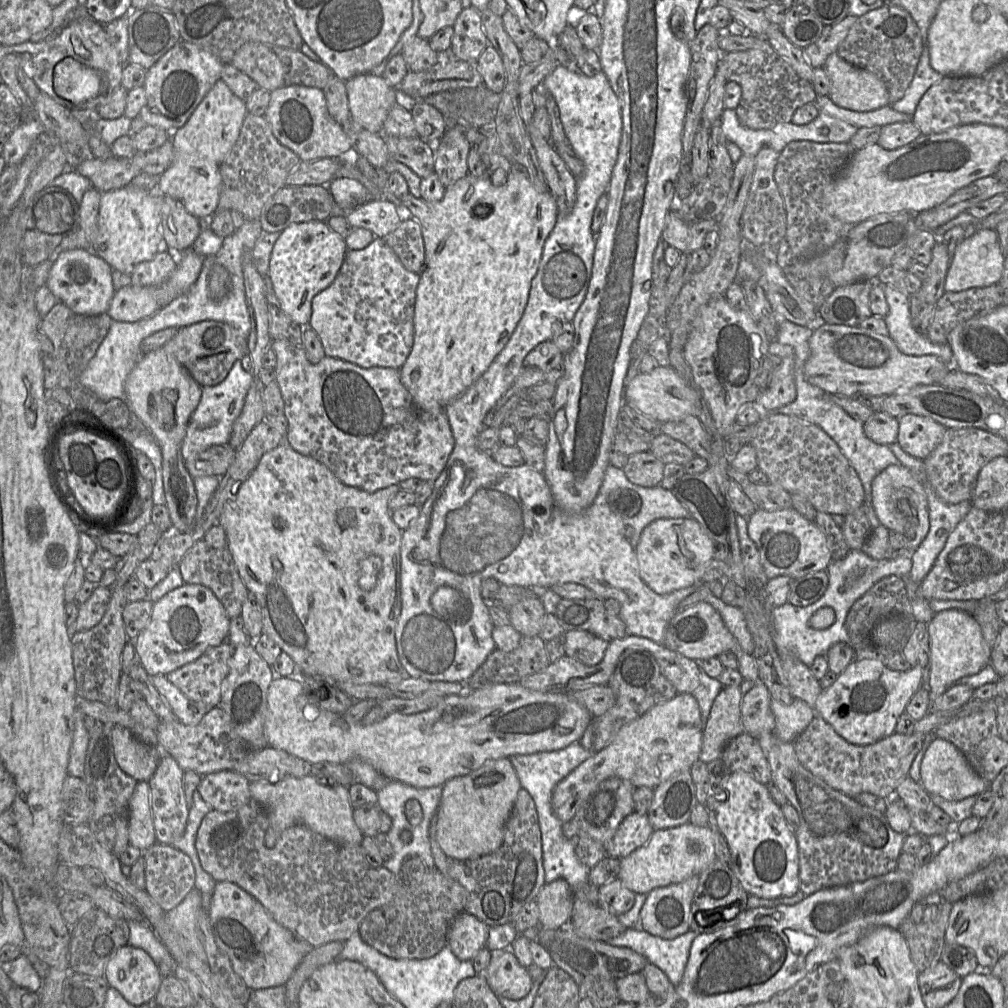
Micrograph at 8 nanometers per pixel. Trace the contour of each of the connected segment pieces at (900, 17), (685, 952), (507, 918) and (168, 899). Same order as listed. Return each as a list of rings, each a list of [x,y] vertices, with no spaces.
[[[891,3],[858,17],[837,49],[838,55],[846,62],[875,74],[885,83],[890,104],[904,96],[922,51],[923,43],[917,24],[905,9]]]
[[[636,894],[634,906],[628,912],[618,916],[620,923],[627,929],[619,936],[606,942],[612,946],[630,948],[636,953],[644,956],[649,963],[662,970],[669,981],[676,986],[683,977],[684,969],[690,953],[690,947],[698,933],[689,930],[674,939],[663,939],[638,928],[640,922],[640,911],[646,898],[647,894]]]
[[[521,787],[511,814],[504,826],[501,846],[494,852],[458,860],[447,856],[436,840],[437,812],[429,826],[431,852],[436,868],[444,875],[457,881],[467,893],[464,912],[477,917],[488,926],[514,923],[522,908],[536,899],[545,885],[542,860],[541,831],[538,813],[531,795]]]
[[[154,843],[143,851],[145,860],[145,891],[165,911],[180,904],[195,887],[195,869],[183,851],[169,844]]]

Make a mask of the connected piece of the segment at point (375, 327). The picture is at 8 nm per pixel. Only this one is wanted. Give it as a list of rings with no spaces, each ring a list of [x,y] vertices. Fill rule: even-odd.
[[[382,237],[361,250],[348,250],[329,287],[312,300],[310,327],[319,336],[325,355],[362,368],[400,369],[414,342],[416,288],[420,274],[408,271]]]

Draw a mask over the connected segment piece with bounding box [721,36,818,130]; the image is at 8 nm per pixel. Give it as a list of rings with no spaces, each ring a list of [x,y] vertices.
[[[758,36],[753,48],[746,51],[723,53],[721,61],[727,67],[727,80],[736,82],[742,89],[742,95],[737,106],[736,114],[739,122],[750,129],[771,129],[782,123],[790,123],[795,111],[810,103],[815,103],[818,94],[812,84],[801,77],[794,69],[773,49],[765,37]]]

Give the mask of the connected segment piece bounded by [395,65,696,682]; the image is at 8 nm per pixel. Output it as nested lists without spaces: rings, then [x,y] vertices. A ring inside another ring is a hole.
[[[557,65],[553,71],[543,80],[541,89],[553,96],[555,99],[559,111],[560,117],[562,121],[562,125],[564,128],[565,135],[567,137],[568,143],[572,147],[575,154],[582,160],[584,164],[584,172],[580,177],[577,177],[576,183],[576,202],[572,209],[572,211],[566,215],[558,215],[557,221],[554,229],[550,233],[547,238],[544,249],[542,252],[542,258],[538,267],[538,271],[533,278],[530,286],[528,302],[524,313],[518,322],[512,336],[509,341],[503,348],[503,350],[496,356],[494,361],[491,363],[489,368],[460,396],[451,401],[446,407],[446,413],[448,416],[449,424],[455,439],[455,445],[452,453],[450,454],[448,461],[446,463],[445,468],[438,476],[438,478],[434,482],[434,487],[432,494],[420,507],[420,514],[417,519],[410,524],[410,526],[402,531],[402,540],[401,540],[401,575],[400,575],[400,591],[401,591],[401,602],[402,608],[399,619],[396,625],[395,638],[396,638],[396,647],[399,660],[407,675],[412,678],[419,678],[427,681],[444,681],[444,682],[467,682],[467,680],[474,674],[474,672],[484,663],[488,655],[496,649],[496,645],[492,638],[492,631],[494,625],[492,623],[491,617],[489,615],[489,610],[487,603],[481,596],[481,584],[483,580],[487,578],[493,578],[497,580],[502,585],[507,586],[520,586],[528,589],[547,589],[547,590],[539,590],[540,591],[540,600],[543,604],[545,612],[547,614],[555,614],[558,603],[561,600],[561,597],[552,591],[550,588],[554,585],[564,584],[564,583],[577,583],[583,585],[593,591],[595,596],[600,599],[608,599],[613,598],[620,603],[621,609],[619,613],[619,617],[625,623],[627,635],[635,635],[648,638],[653,640],[658,644],[663,644],[665,639],[665,634],[667,628],[670,624],[672,618],[678,612],[678,607],[680,602],[693,594],[696,590],[696,587],[686,587],[683,589],[676,590],[669,594],[660,595],[655,593],[652,589],[650,589],[647,584],[641,579],[639,572],[639,565],[635,553],[635,549],[629,543],[629,539],[625,537],[625,528],[630,526],[634,529],[636,534],[640,534],[643,529],[657,519],[670,519],[670,518],[689,518],[690,513],[684,507],[684,505],[674,496],[671,490],[667,490],[660,485],[652,488],[638,486],[636,484],[631,483],[625,476],[623,469],[619,469],[615,466],[609,465],[605,470],[604,479],[599,489],[599,492],[592,502],[592,504],[586,508],[585,510],[578,513],[570,513],[562,510],[555,502],[553,495],[551,493],[551,489],[543,475],[543,473],[536,471],[530,466],[524,464],[519,467],[506,467],[498,462],[496,462],[489,452],[480,451],[477,446],[477,438],[481,431],[484,429],[484,418],[487,413],[494,408],[499,400],[503,397],[503,395],[513,386],[516,377],[519,375],[521,370],[524,368],[523,360],[527,356],[527,354],[532,351],[538,344],[549,341],[553,339],[554,332],[559,331],[559,327],[561,324],[572,324],[572,320],[583,303],[586,293],[588,291],[590,279],[592,276],[592,267],[594,261],[594,253],[596,247],[596,238],[591,231],[592,218],[594,214],[595,207],[599,198],[607,192],[610,184],[613,168],[616,164],[618,158],[618,151],[622,137],[622,108],[620,104],[620,100],[614,90],[611,87],[611,84],[604,74],[604,72],[599,72],[594,76],[588,77],[584,75],[582,72],[578,70],[574,70],[573,68],[568,68],[565,66]],[[630,489],[635,491],[641,499],[641,508],[640,511],[631,518],[622,518],[616,514],[614,514],[608,504],[608,496],[617,490]],[[440,586],[450,586],[456,589],[462,596],[463,601],[466,601],[466,609],[453,621],[448,618],[443,617],[438,614],[433,607],[431,606],[430,599],[433,593]]]

